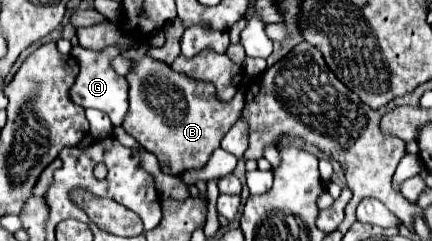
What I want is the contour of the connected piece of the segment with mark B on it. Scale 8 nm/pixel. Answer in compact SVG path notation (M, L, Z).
M111 22L79 28L77 38L83 48L95 52L105 50L107 46L117 46L121 56L131 62L131 70L125 76L129 82L129 112L123 130L157 156L165 174L183 176L189 170L203 168L213 150L219 148L223 134L241 116L243 92L237 92L233 100L223 102L211 82L201 82L175 72L169 64L149 56L147 42L127 36Z

